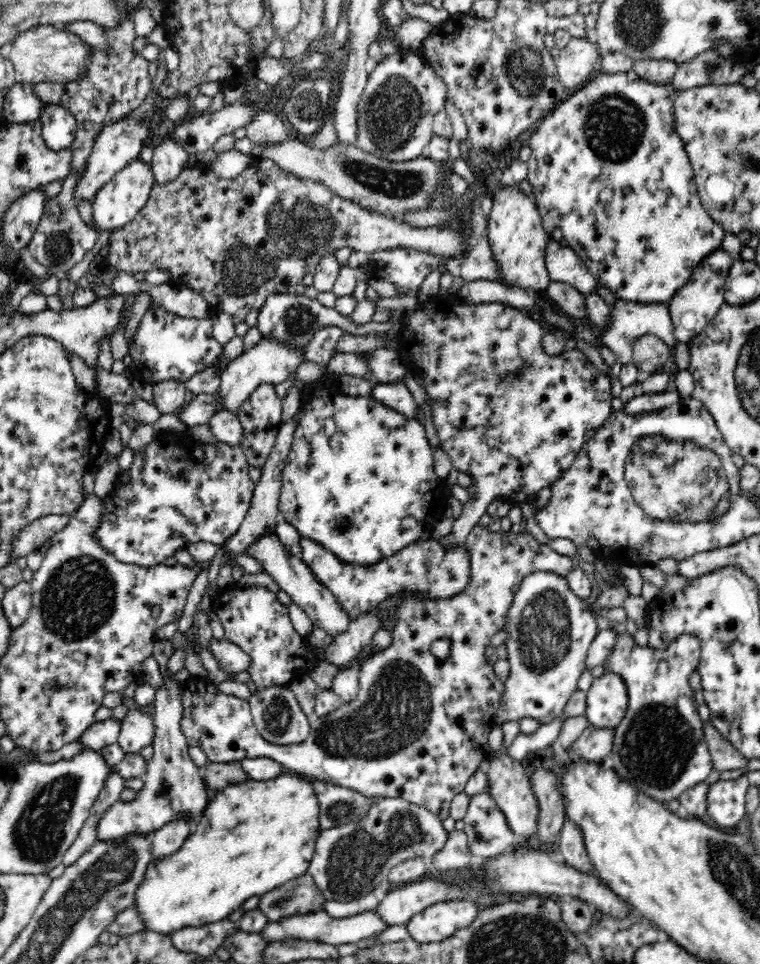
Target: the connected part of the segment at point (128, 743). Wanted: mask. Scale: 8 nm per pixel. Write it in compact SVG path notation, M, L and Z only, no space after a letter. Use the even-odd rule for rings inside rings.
M130 708L123 720L117 742L125 753L139 753L142 748L153 744L154 733L153 718L137 709Z

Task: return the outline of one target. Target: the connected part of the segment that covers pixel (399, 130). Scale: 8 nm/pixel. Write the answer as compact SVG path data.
M387 50L382 61L374 64L368 73L361 100L358 102L358 139L355 147L388 161L404 162L425 155L430 140L434 137L433 119L443 110L448 98L446 85L419 54Z

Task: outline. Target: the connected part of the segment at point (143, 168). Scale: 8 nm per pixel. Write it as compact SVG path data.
M139 156L126 164L120 172L116 172L109 185L100 189L100 192L95 194L96 198L92 200L96 230L110 231L127 225L146 206L156 182L151 164L142 162Z

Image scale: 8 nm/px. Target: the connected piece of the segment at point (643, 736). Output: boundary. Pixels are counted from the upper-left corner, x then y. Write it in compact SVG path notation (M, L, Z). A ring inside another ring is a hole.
M628 632L625 635L619 635L617 638L617 644L613 654L608 658L608 661L604 664L604 667L607 669L607 672L614 673L617 672L624 681L626 681L626 686L628 689L628 710L626 717L622 720L622 723L616 727L615 736L613 740L613 748L609 756L614 761L612 764L613 769L624 779L626 782L630 783L634 788L645 792L649 797L656 799L657 801L663 800L674 800L677 799L680 794L685 790L704 782L710 772L713 769L713 758L711 757L711 752L709 751L708 745L706 744L704 737L704 726L703 721L700 719L698 712L696 712L696 704L692 697L692 689L688 684L688 676L694 670L697 670L700 662L700 642L696 637L691 635L684 634L676 637L672 645L668 646L667 650L653 650L652 648L646 647L641 648L636 644L634 638L628 635Z

